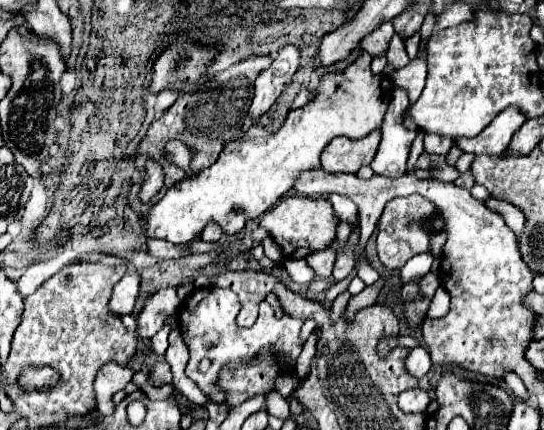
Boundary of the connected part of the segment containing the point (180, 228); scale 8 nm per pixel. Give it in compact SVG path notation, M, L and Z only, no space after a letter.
M362 51L360 57L342 73L324 73L320 77L316 91L312 91L314 93L312 99L304 107L290 111L286 121L276 133L270 133L260 123L254 123L244 133L242 139L224 145L214 165L210 165L208 169L204 169L200 175L192 179L186 177L180 183L172 185L166 191L166 195L150 209L146 237L158 237L174 245L182 245L182 243L192 241L194 235L198 235L206 227L208 221L216 221L224 229L224 233L230 233L230 235L238 233L246 225L246 221L264 215L268 209L274 207L274 203L286 191L294 189L294 181L298 181L300 173L310 171L310 169L322 169L320 155L322 155L322 149L332 141L332 137L338 137L338 135L366 137L368 133L380 129L388 103L390 103L390 79L386 75L374 75L370 71L370 61L372 57L366 51Z

